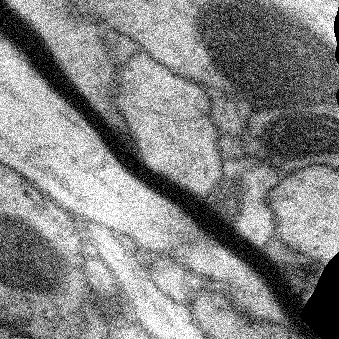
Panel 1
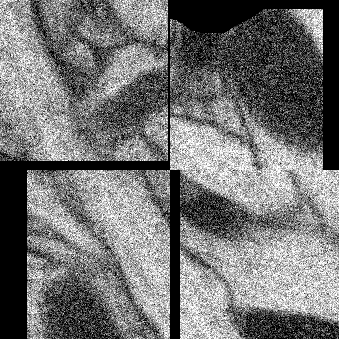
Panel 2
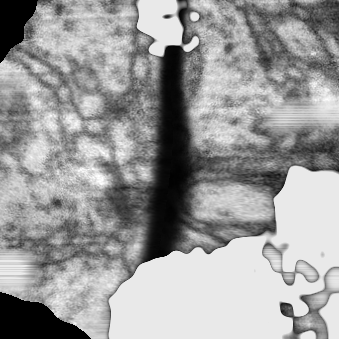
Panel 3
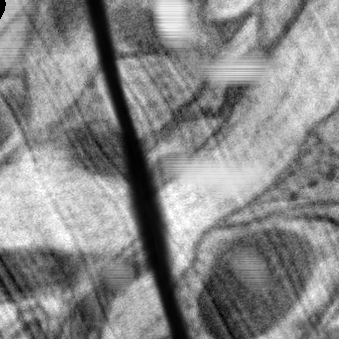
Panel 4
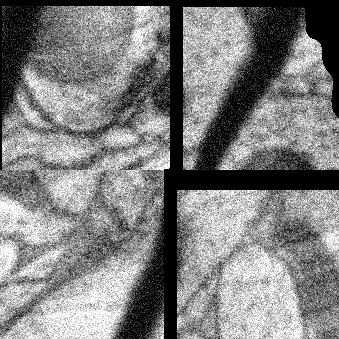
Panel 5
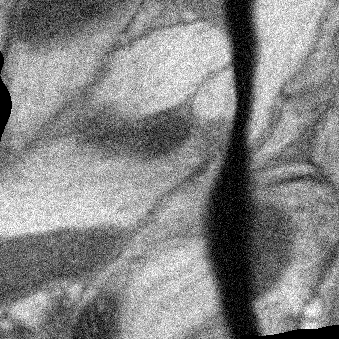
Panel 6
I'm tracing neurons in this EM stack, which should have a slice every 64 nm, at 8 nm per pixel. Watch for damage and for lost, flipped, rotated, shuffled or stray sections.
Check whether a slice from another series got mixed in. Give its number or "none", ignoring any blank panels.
3

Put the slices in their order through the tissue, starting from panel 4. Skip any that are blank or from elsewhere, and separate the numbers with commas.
4, 5, 6, 2, 1

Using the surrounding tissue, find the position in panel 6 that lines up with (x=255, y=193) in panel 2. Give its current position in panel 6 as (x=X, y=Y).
(x=139, y=104)

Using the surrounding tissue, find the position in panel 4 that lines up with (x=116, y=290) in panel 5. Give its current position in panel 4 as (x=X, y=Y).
(x=279, y=87)

